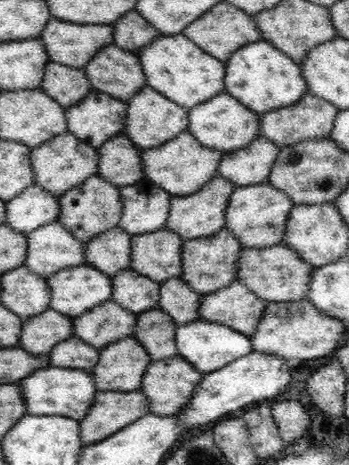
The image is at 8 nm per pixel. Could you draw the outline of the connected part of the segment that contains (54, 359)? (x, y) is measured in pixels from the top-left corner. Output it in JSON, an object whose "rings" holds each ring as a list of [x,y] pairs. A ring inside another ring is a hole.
{"rings":[[[72,335],[54,345],[49,352],[50,367],[91,371],[98,362],[99,349]]]}

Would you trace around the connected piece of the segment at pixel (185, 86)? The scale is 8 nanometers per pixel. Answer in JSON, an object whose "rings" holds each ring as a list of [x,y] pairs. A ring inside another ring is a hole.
{"rings":[[[181,32],[158,35],[152,44],[135,53],[142,65],[148,87],[188,110],[204,104],[214,96],[226,93],[226,64],[203,52],[203,49]]]}

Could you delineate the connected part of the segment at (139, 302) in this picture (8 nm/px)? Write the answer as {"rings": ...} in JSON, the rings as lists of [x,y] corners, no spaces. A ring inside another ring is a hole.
{"rings":[[[132,268],[111,275],[111,300],[136,314],[156,308],[160,289],[160,282]]]}

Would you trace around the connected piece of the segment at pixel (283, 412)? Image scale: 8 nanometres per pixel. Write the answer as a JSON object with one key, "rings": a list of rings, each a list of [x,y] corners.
{"rings":[[[294,400],[274,402],[271,404],[271,413],[286,446],[300,438],[312,422],[312,412]]]}

